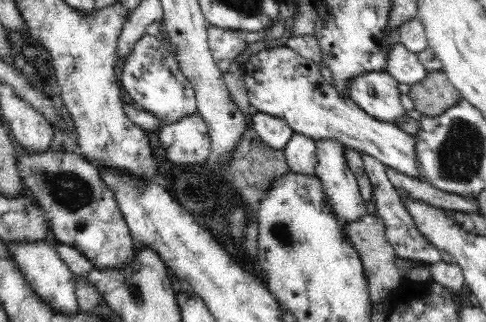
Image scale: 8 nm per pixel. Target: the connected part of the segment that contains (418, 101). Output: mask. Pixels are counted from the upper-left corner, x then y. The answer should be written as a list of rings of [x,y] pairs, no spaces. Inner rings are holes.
[[[443,72],[428,73],[423,81],[410,85],[407,95],[412,100],[413,109],[428,118],[442,115],[462,100]]]

